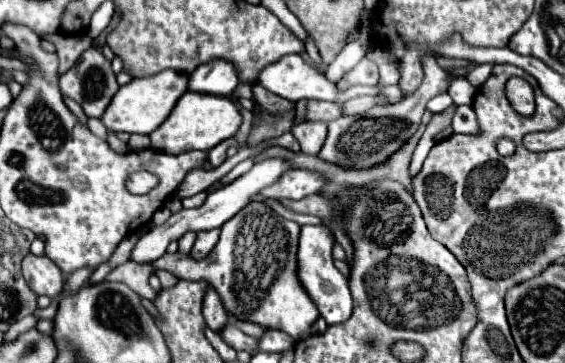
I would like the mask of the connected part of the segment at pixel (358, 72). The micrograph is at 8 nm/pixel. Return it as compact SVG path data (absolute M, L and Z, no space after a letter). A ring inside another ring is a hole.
M363 58L351 72L347 72L347 78L343 78L343 82L337 82L337 90L343 92L343 90L347 90L349 86L355 86L355 84L373 86L373 84L377 84L377 80L379 80L377 64L371 62L369 58Z

